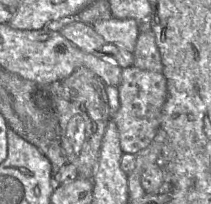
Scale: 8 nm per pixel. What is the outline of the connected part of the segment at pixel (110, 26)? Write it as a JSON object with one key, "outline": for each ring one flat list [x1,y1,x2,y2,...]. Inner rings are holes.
{"outline":[[134,19,100,20,92,25,93,29,107,42,134,52,137,38,139,36,139,23]]}

